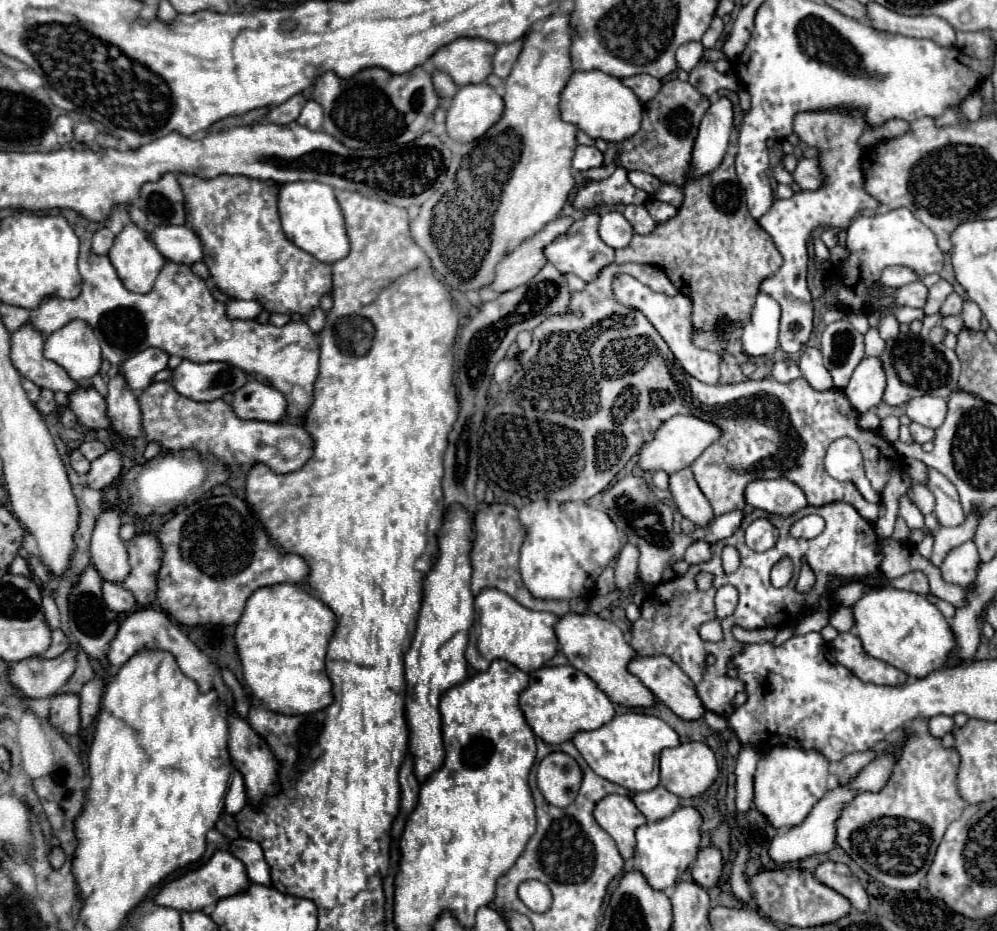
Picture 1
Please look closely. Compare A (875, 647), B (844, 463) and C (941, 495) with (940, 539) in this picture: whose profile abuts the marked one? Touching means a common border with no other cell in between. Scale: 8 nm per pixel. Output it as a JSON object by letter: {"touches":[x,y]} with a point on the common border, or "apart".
{"A":"apart","B":"apart","C":{"touches":[955,526]}}

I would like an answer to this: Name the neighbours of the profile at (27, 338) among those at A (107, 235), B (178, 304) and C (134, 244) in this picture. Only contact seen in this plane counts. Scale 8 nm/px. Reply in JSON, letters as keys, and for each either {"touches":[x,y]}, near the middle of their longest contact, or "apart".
{"A":"apart","B":{"touches":[37,328]},"C":"apart"}

